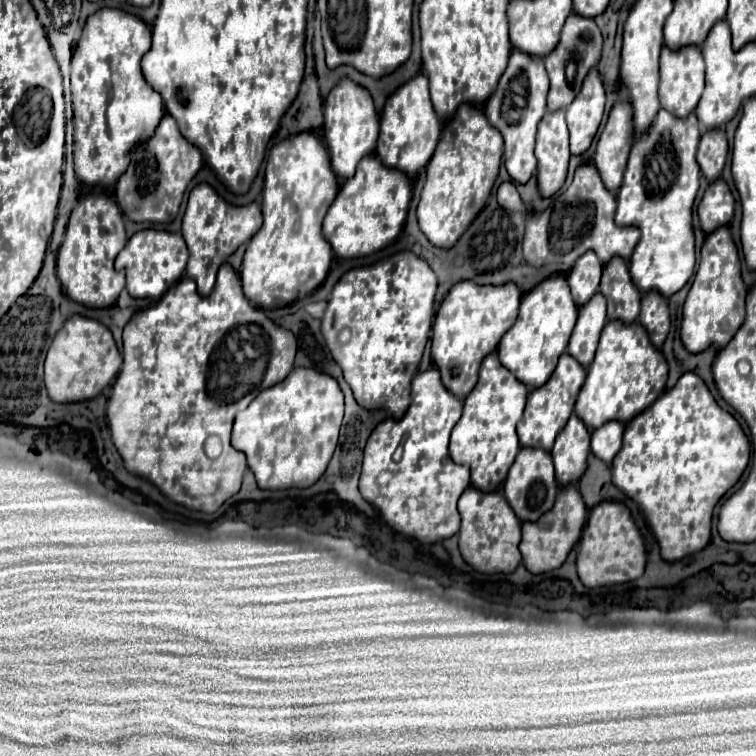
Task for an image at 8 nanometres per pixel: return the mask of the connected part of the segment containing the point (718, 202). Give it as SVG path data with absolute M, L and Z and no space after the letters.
M722 179L710 183L710 187L706 189L706 193L698 205L700 229L704 233L712 233L718 227L728 225L732 215L734 215L734 197L732 197L728 185Z

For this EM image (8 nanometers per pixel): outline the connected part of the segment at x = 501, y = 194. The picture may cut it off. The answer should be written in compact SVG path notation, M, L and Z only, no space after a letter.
M502 183L498 187L498 203L504 209L516 209L516 211L524 209L524 203L522 203L522 199L520 199L514 183Z

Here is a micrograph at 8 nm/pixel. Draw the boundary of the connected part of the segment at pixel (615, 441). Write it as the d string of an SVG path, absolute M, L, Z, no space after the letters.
M610 421L602 425L600 429L594 429L592 431L592 453L600 457L602 461L612 463L612 459L620 451L622 433L624 433L624 425L618 421Z

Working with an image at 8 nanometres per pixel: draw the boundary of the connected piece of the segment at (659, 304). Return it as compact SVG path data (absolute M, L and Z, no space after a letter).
M656 291L646 293L642 299L642 311L640 311L638 323L644 325L644 329L648 331L652 345L656 345L656 349L660 349L670 331L668 301Z

